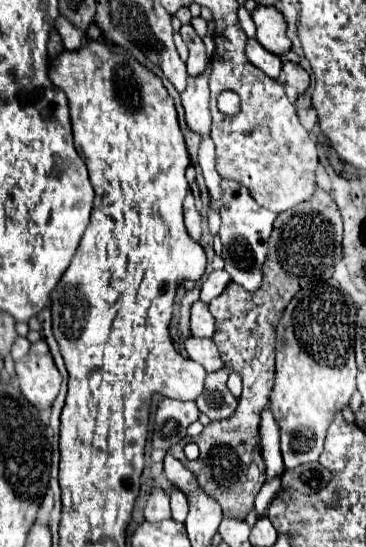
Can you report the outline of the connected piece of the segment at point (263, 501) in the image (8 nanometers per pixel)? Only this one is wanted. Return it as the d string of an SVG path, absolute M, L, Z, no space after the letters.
M273 479L269 483L265 483L261 487L261 493L257 495L257 501L255 501L255 511L257 511L257 517L261 517L267 509L269 509L269 503L273 501L273 497L277 495L277 491L281 489L281 481L279 479Z

